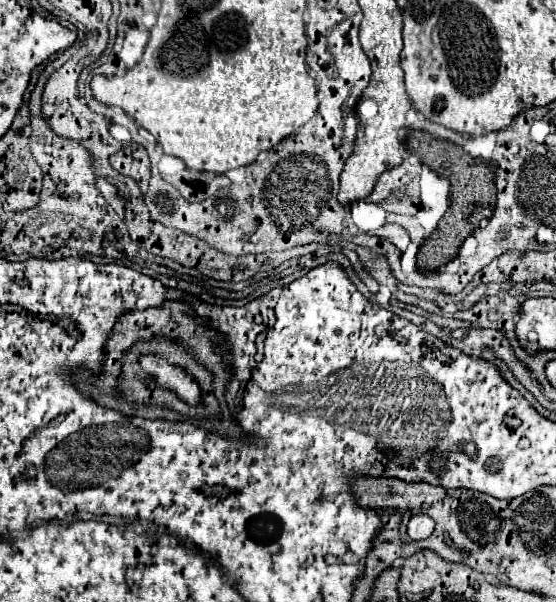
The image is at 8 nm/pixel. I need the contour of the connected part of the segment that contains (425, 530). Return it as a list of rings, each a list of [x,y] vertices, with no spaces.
[[[415,517],[415,519],[409,519],[409,525],[407,525],[407,535],[411,539],[427,539],[431,533],[433,533],[433,519],[431,517]]]

